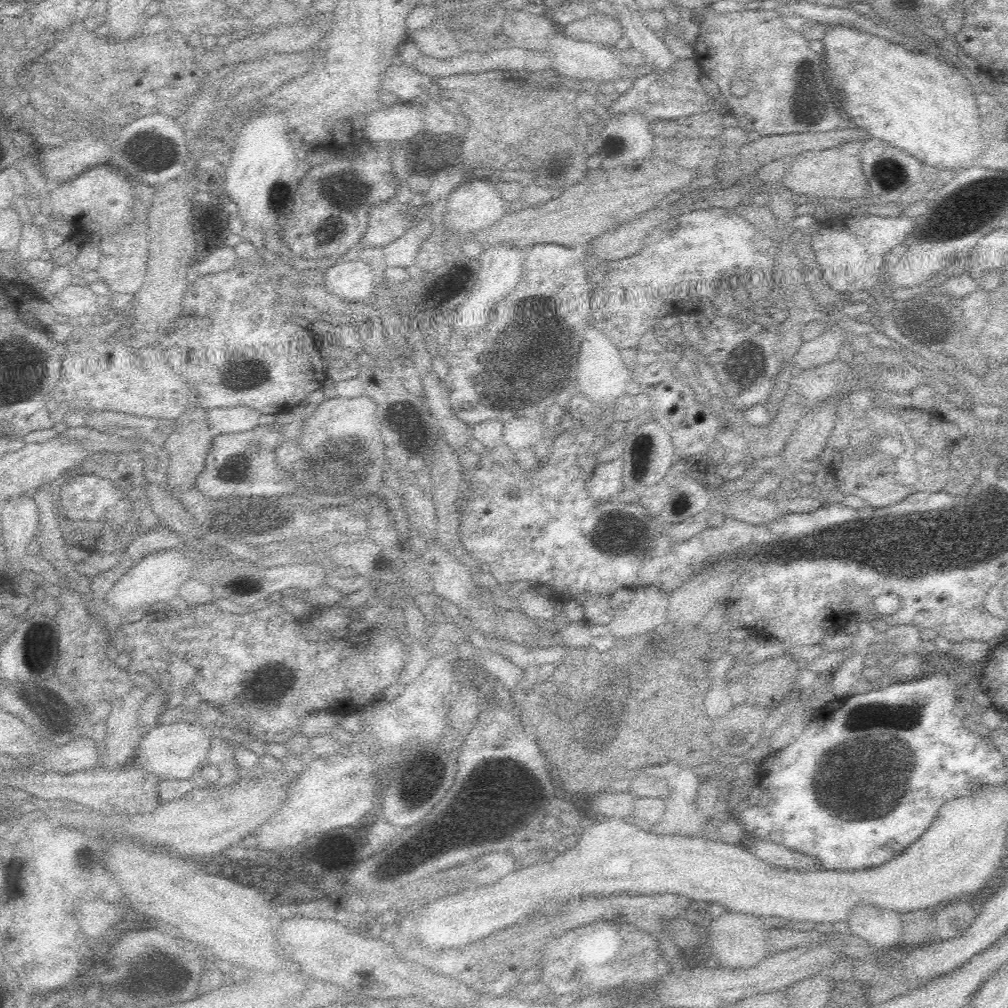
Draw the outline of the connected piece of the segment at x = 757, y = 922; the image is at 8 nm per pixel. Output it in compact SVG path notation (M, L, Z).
M722 914L718 920L710 924L710 940L714 952L720 956L722 966L732 968L748 968L756 966L762 958L768 956L768 932L770 928L764 924L764 918L754 914Z

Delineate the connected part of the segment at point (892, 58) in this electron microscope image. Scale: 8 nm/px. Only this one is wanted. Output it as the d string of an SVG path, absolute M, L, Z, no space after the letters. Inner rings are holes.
M852 26L828 28L824 34L824 50L826 64L830 68L830 84L838 88L838 110L850 114L848 117L852 118L852 124L866 128L869 137L890 142L892 146L906 150L922 162L935 166L944 183L950 181L960 170L975 166L974 158L982 150L982 138L978 130L978 114L982 112L976 112L976 96L960 72L961 66L956 68L948 58L920 54L908 46L884 40L872 32Z

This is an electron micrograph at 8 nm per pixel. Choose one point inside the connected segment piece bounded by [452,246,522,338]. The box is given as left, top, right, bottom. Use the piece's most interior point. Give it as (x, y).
(500, 270)

